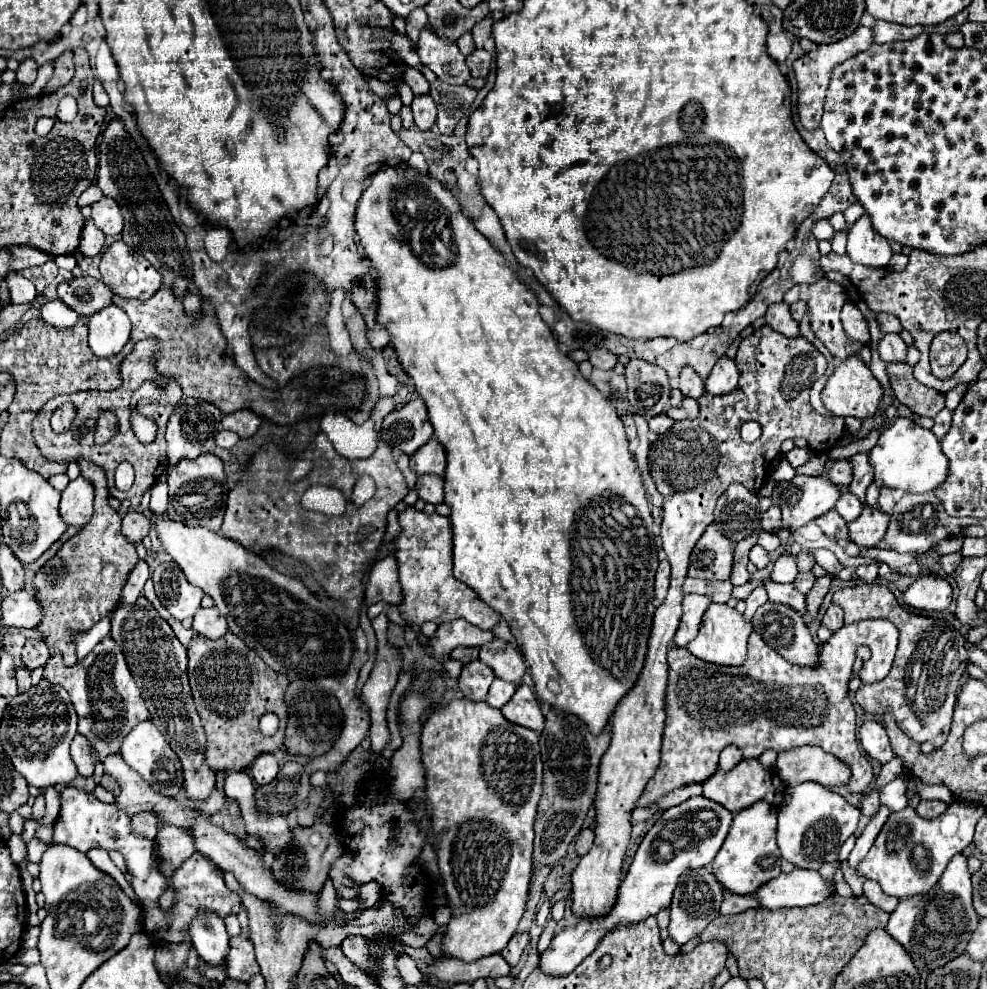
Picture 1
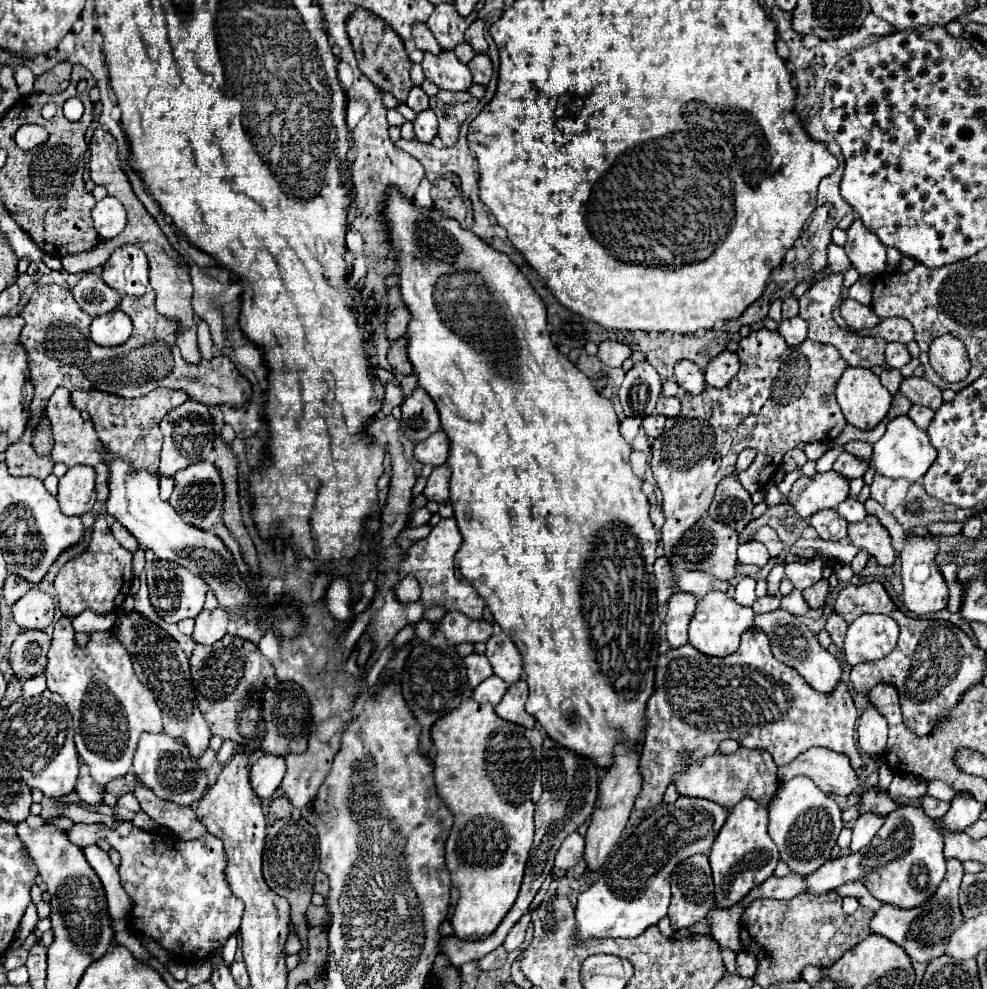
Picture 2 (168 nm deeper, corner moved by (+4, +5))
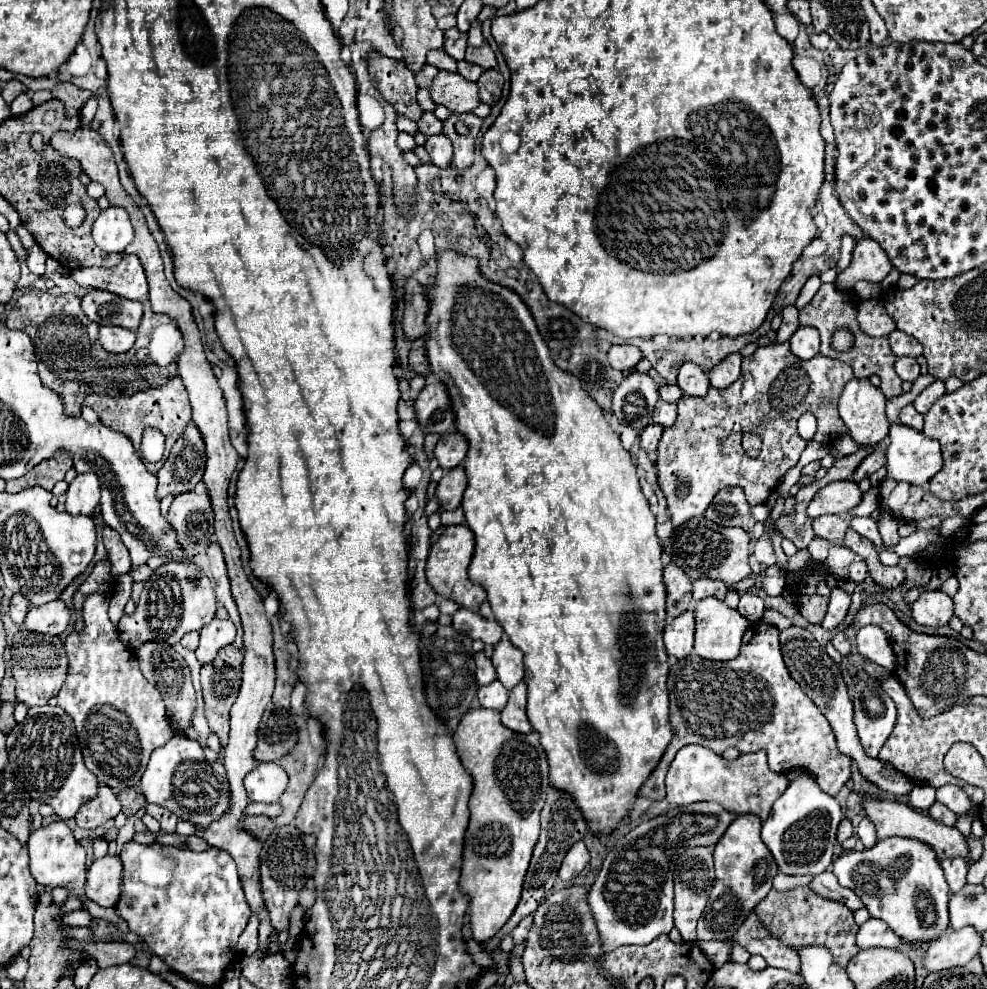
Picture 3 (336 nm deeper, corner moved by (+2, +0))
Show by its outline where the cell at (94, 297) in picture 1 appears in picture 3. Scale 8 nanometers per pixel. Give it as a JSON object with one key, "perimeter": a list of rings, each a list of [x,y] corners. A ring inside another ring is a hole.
{"perimeter":[[[100,289],[90,291],[82,299],[82,311],[98,325],[118,325],[126,329],[138,329],[142,321],[142,303],[126,301],[114,293],[102,293]]]}

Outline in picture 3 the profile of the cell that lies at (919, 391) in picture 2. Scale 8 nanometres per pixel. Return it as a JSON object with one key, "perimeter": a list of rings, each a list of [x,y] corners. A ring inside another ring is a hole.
{"perimeter":[[[934,381],[932,385],[928,385],[928,387],[914,399],[912,405],[916,407],[918,413],[926,415],[928,409],[932,407],[932,403],[934,403],[938,397],[942,397],[942,395],[944,395],[944,383],[942,383],[942,381]]]}

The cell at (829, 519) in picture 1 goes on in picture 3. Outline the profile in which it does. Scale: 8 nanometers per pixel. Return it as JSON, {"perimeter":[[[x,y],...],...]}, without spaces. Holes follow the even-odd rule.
{"perimeter":[[[822,515],[812,521],[812,529],[816,537],[822,537],[832,545],[842,545],[842,537],[848,529],[848,523],[840,515]]]}

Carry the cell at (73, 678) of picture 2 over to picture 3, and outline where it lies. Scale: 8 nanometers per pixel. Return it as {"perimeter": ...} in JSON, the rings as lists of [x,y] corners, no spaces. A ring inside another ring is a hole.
{"perimeter":[[[92,593],[90,597],[86,597],[82,605],[84,627],[80,631],[70,633],[66,639],[66,653],[68,653],[70,667],[68,667],[68,677],[58,693],[58,705],[74,719],[86,767],[98,777],[102,785],[120,791],[120,789],[136,787],[136,783],[140,783],[140,777],[146,771],[152,751],[158,749],[160,745],[166,745],[174,737],[174,731],[170,719],[166,717],[162,695],[154,685],[150,685],[142,677],[136,657],[122,645],[118,637],[118,629],[110,623],[108,601],[110,601],[110,593]]]}

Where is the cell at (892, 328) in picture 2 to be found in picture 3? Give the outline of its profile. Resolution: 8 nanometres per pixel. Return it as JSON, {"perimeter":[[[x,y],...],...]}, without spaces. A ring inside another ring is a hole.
{"perimeter":[[[892,331],[890,335],[888,335],[888,339],[890,339],[890,345],[892,345],[892,351],[898,355],[898,357],[918,357],[918,355],[922,355],[922,345],[914,339],[914,337],[910,337],[910,335],[906,335],[906,333],[902,333],[902,331]]]}

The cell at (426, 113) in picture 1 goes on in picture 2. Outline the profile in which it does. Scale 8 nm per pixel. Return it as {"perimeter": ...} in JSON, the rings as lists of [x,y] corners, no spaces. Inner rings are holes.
{"perimeter":[[[430,108],[416,114],[414,132],[416,132],[416,138],[422,140],[422,142],[432,142],[432,138],[436,136],[438,122],[436,122],[436,114]]]}

